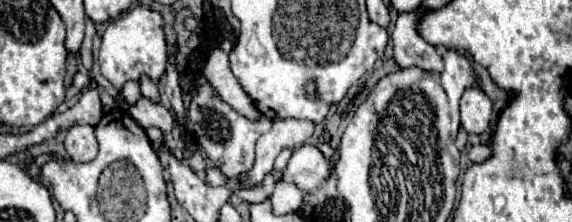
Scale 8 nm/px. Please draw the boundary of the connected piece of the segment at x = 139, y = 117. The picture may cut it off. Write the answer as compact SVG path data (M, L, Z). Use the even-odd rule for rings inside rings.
M141 97L137 105L129 107L127 111L143 129L147 127L159 127L161 131L169 133L175 127L175 119L173 115L163 107L163 105L155 105L149 99Z

